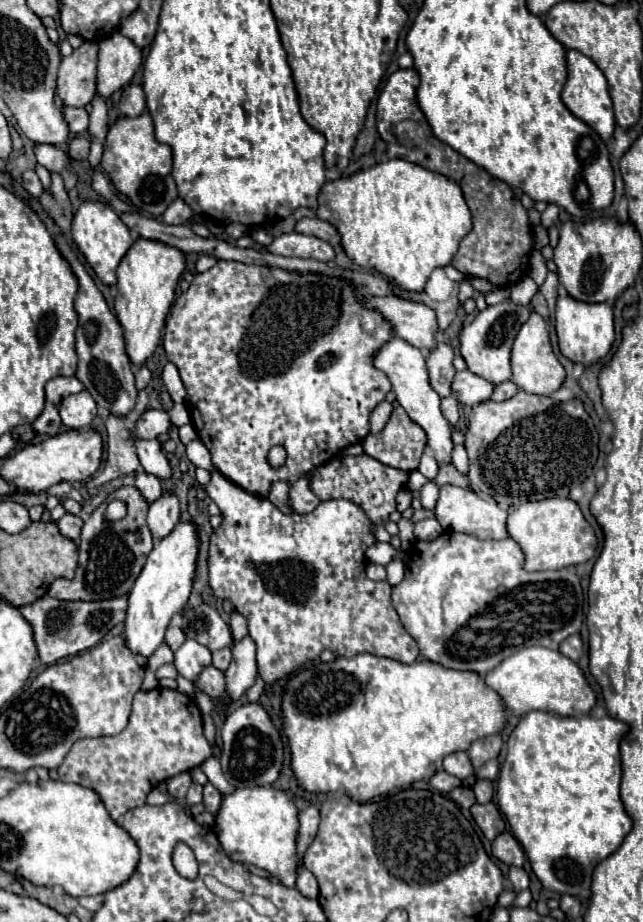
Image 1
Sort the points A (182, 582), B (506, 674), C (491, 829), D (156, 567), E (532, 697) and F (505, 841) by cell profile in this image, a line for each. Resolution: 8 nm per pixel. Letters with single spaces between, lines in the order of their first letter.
A D
B E
C
F

